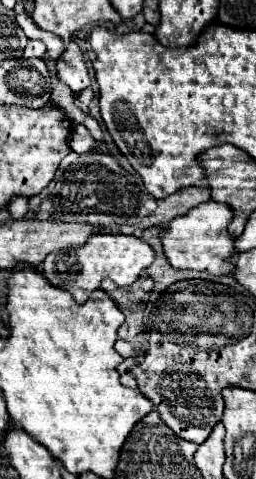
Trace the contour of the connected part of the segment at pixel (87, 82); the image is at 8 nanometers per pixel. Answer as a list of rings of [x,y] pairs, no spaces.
[[[75,42],[67,46],[67,50],[57,60],[57,76],[65,82],[75,94],[91,86],[91,78],[83,60],[83,54]]]

